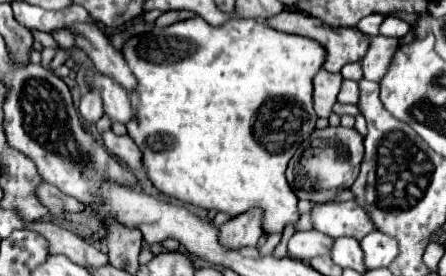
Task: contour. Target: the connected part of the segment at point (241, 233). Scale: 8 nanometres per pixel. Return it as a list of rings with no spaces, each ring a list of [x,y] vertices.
[[[261,210],[243,212],[225,222],[219,228],[219,234],[221,234],[221,244],[225,244],[227,248],[255,246],[263,236],[263,212]]]

